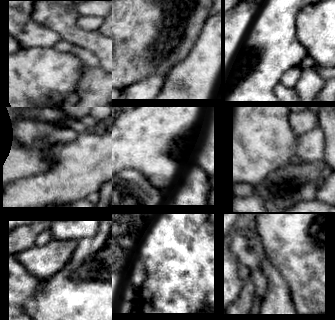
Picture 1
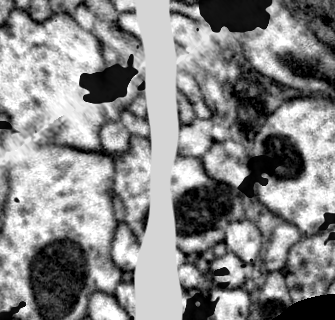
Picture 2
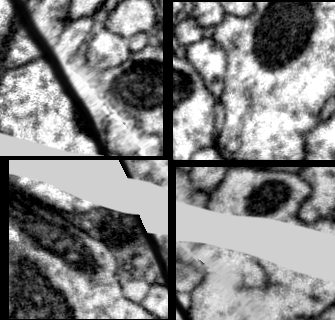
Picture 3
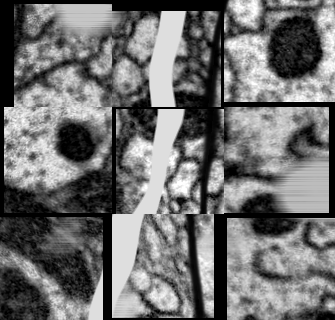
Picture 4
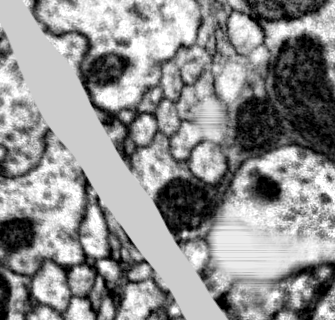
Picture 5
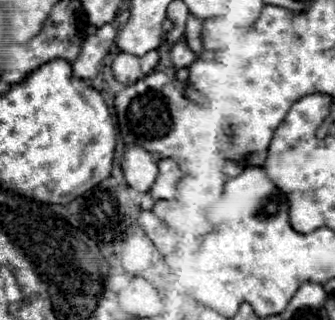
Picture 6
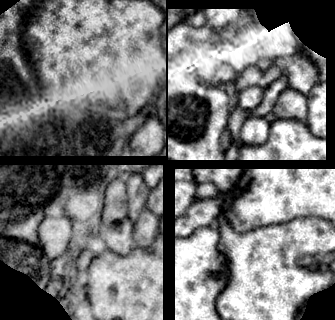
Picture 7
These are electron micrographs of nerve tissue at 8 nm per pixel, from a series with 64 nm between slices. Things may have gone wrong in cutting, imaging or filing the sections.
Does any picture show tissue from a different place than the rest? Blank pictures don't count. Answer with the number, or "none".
1

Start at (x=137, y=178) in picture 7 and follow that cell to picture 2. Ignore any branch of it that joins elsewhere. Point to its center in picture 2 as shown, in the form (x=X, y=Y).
(x=140, y=105)

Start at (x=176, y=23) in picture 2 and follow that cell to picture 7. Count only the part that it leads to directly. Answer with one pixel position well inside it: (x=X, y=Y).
(x=55, y=234)

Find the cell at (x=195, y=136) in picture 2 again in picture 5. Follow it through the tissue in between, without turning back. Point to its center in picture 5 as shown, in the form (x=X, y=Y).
(x=189, y=133)

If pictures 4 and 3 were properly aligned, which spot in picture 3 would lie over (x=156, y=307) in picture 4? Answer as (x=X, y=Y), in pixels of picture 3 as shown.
(x=155, y=313)

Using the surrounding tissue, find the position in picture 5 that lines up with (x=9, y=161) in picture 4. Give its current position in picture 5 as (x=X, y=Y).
(x=329, y=184)

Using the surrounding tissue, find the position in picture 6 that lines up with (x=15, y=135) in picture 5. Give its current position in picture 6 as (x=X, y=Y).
(x=306, y=152)

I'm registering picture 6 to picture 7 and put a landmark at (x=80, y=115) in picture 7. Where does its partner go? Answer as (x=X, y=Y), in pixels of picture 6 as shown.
(x=77, y=204)

